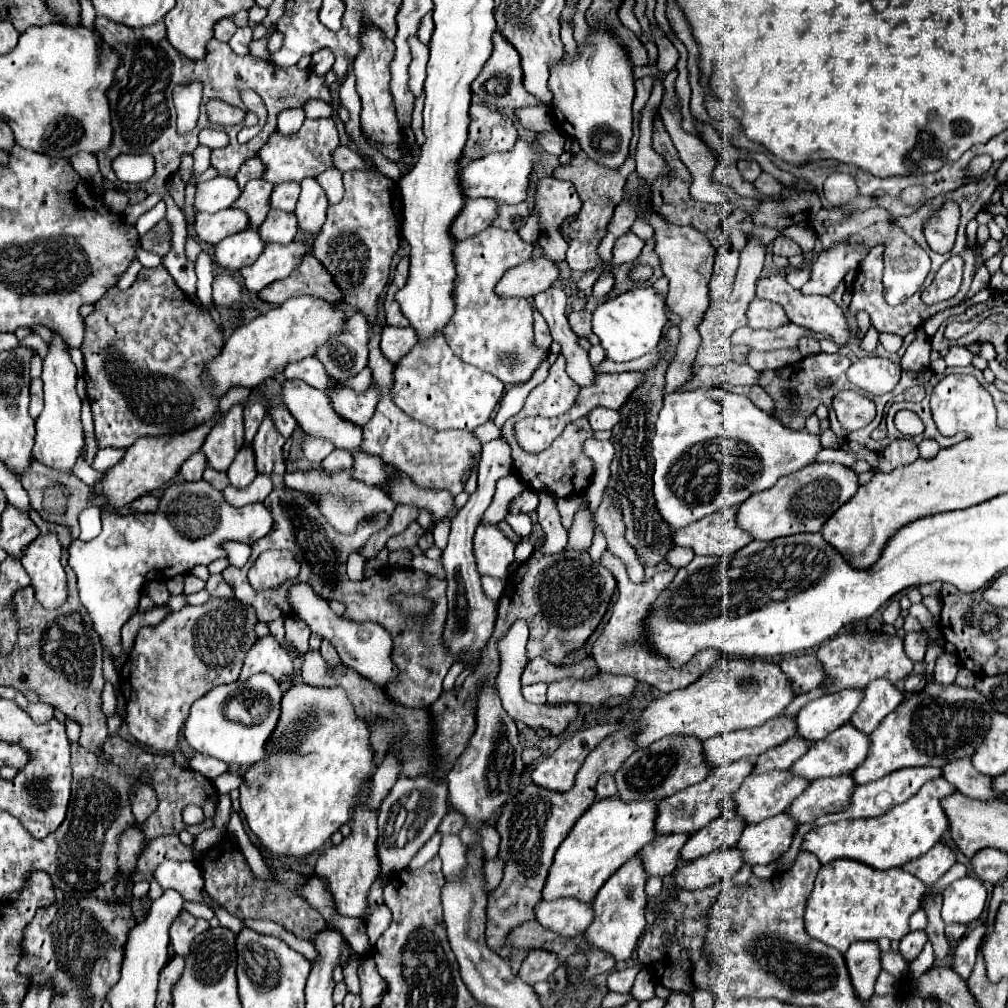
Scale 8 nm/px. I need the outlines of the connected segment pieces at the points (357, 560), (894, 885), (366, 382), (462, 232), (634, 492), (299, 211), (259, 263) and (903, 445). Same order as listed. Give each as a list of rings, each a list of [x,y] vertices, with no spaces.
[[[352,553],[348,557],[348,577],[354,581],[364,579],[364,565],[366,565],[366,559],[360,553]]]
[[[836,859],[818,871],[812,895],[806,903],[804,925],[810,937],[842,953],[856,941],[878,941],[880,937],[888,937],[890,941],[902,939],[910,933],[908,919],[920,909],[922,895],[926,895],[926,885],[902,869],[874,871],[850,859]]]
[[[364,368],[358,375],[347,380],[339,380],[338,383],[354,389],[357,393],[364,392],[372,382],[370,369]]]
[[[468,199],[464,209],[456,215],[454,223],[450,225],[450,235],[454,235],[454,241],[462,241],[484,231],[492,223],[496,207],[498,203],[490,199]]]
[[[660,363],[658,367],[652,367],[652,369],[646,369],[642,371],[646,375],[646,381],[642,381],[642,387],[638,387],[638,391],[634,391],[634,395],[630,395],[630,399],[626,399],[626,403],[618,409],[620,413],[620,421],[618,421],[618,427],[612,429],[612,445],[616,447],[616,453],[614,453],[614,459],[612,459],[612,465],[610,465],[610,487],[614,487],[614,491],[618,493],[618,499],[620,499],[620,505],[622,505],[622,511],[624,511],[624,523],[626,523],[626,541],[636,549],[638,557],[642,559],[644,565],[648,567],[654,567],[658,565],[660,561],[664,561],[666,553],[672,549],[672,529],[660,519],[658,511],[656,511],[656,505],[654,505],[654,497],[652,497],[652,473],[654,473],[654,459],[650,455],[650,439],[654,435],[654,423],[658,419],[658,413],[662,409],[662,399],[664,399],[664,391],[662,387],[666,385],[666,369],[668,369],[668,363]]]
[[[304,179],[300,185],[302,185],[302,193],[300,193],[294,215],[306,239],[314,239],[322,229],[322,223],[326,221],[328,199],[324,189],[314,179]]]
[[[292,241],[290,245],[270,243],[264,247],[254,265],[246,265],[240,269],[240,283],[250,293],[258,293],[266,285],[288,277],[290,271],[300,265],[306,253],[308,249],[304,241]]]
[[[896,439],[884,451],[878,453],[882,473],[890,473],[896,467],[910,465],[916,459],[918,459],[918,445],[910,439]]]

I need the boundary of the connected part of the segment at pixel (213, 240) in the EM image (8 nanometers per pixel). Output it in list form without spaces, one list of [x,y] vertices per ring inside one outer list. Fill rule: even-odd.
[[[226,209],[226,211],[218,211],[218,213],[198,213],[194,231],[196,231],[198,241],[216,245],[224,237],[244,231],[246,225],[248,225],[248,217],[242,211]]]

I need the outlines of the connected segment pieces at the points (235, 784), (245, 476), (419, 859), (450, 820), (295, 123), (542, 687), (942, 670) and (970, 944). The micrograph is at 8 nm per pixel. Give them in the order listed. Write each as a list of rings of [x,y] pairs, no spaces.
[[[230,771],[226,775],[220,775],[214,779],[214,787],[220,791],[220,793],[230,793],[232,789],[238,789],[240,787],[240,781],[242,777],[240,775],[232,775]]]
[[[244,443],[244,447],[238,451],[236,459],[232,461],[230,469],[228,469],[228,477],[232,487],[246,487],[254,477],[258,475],[256,467],[254,467],[254,451],[252,451],[252,443]]]
[[[436,833],[436,835],[430,839],[430,843],[426,843],[426,845],[418,851],[418,855],[408,863],[408,869],[418,869],[418,867],[426,865],[434,855],[438,855],[438,847],[440,847],[440,833]]]
[[[450,811],[450,813],[442,819],[438,831],[440,831],[442,835],[448,835],[448,833],[460,833],[460,829],[462,829],[464,825],[466,825],[466,819],[462,819],[462,815],[458,815],[458,811]]]
[[[286,109],[278,115],[278,129],[282,129],[284,133],[292,133],[294,129],[298,129],[302,125],[302,121],[306,119],[302,109]]]
[[[538,682],[522,687],[522,695],[526,701],[536,703],[536,705],[544,705],[546,703],[546,683]]]
[[[944,653],[944,655],[936,661],[936,671],[934,671],[936,683],[940,683],[940,685],[944,685],[944,687],[950,685],[950,683],[954,683],[958,669],[960,669],[960,661],[958,661],[954,655]]]
[[[978,925],[970,931],[970,935],[962,937],[960,939],[960,945],[954,949],[954,957],[952,957],[952,969],[962,975],[964,979],[970,977],[970,971],[974,967],[974,961],[976,961],[976,951],[978,951],[978,945],[984,937],[984,925]]]

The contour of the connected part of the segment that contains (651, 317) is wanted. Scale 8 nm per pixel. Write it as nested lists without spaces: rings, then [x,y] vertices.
[[[636,287],[614,299],[606,299],[592,313],[592,331],[598,335],[600,345],[606,351],[606,359],[620,363],[654,351],[666,323],[668,315],[664,309],[664,301],[652,287]]]

